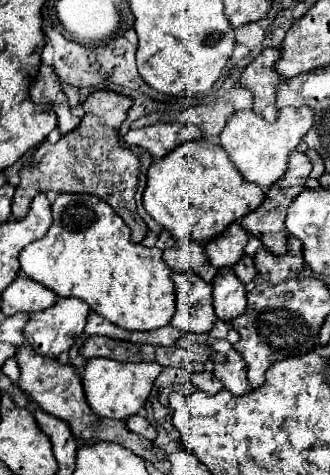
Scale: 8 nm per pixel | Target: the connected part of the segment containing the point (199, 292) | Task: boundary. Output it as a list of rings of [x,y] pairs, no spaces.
[[[174,272],[172,282],[178,298],[178,312],[172,324],[183,332],[210,332],[218,320],[212,304],[212,284],[200,280],[200,276],[192,272]]]

